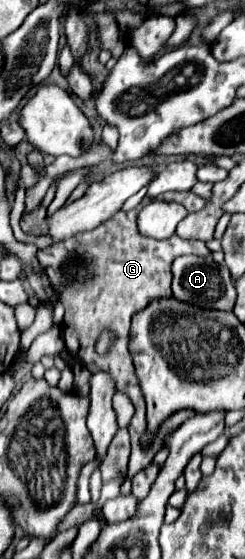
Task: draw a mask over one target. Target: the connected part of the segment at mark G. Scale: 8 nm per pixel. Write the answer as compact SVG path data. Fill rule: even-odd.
M141 205L127 213L117 213L113 219L101 223L101 227L95 227L93 231L81 231L37 253L43 271L47 273L51 285L57 289L59 299L65 305L61 331L65 345L69 347L69 353L77 357L91 373L107 371L115 379L117 391L129 395L135 405L135 415L129 423L129 435L131 435L131 459L127 473L129 479L137 471L145 469L153 461L155 453L161 449L157 447L157 443L149 451L141 451L139 447L139 437L143 435L147 423L145 423L145 401L127 349L131 317L135 311L143 309L151 299L171 295L171 263L175 257L209 255L205 243L199 241L187 241L177 235L165 241L157 241L141 235L137 229L139 209ZM103 331L113 331L115 335L111 355L99 355L95 349L95 343Z

